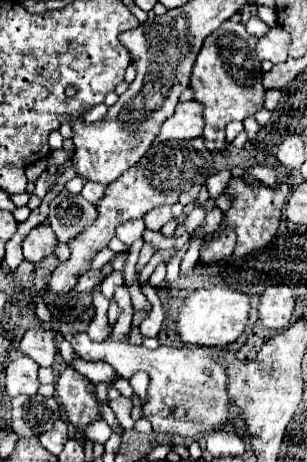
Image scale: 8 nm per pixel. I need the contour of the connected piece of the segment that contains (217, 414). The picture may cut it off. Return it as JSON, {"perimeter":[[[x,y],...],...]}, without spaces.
{"perimeter":[[[75,334],[71,338],[71,348],[83,360],[109,362],[118,375],[125,379],[130,379],[132,374],[138,370],[145,370],[149,374],[149,388],[147,388],[147,404],[143,406],[143,412],[145,412],[145,418],[153,424],[155,432],[165,432],[165,434],[181,436],[181,438],[195,438],[199,434],[221,428],[221,424],[225,424],[227,418],[229,418],[229,414],[227,414],[229,412],[227,372],[225,372],[225,366],[221,366],[221,364],[217,364],[209,358],[207,348],[199,348],[199,346],[191,346],[191,348],[159,346],[157,350],[149,350],[145,346],[133,346],[129,342],[123,342],[123,344],[117,344],[113,340],[93,342],[93,340],[89,340],[87,334]]]}

